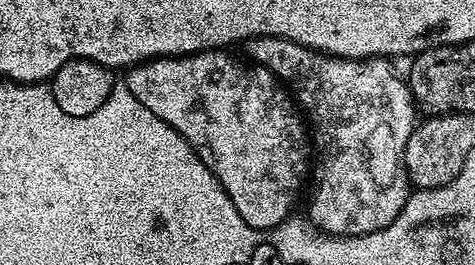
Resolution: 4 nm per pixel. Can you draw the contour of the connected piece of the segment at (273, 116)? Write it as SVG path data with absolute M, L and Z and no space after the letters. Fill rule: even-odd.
M204 51L187 57L156 57L126 70L125 84L137 103L149 107L157 119L169 123L193 147L201 163L213 171L229 199L233 199L237 215L256 231L270 231L292 216L295 196L303 185L303 176L308 176L309 133L290 92L264 65L238 61L229 54Z

